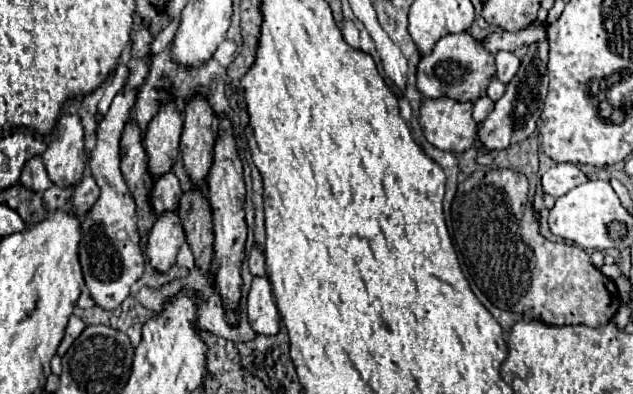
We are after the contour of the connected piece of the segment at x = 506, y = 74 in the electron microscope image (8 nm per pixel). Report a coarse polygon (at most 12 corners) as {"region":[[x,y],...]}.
{"region":[[497,52],[497,78],[509,84],[519,72],[513,52]]}

